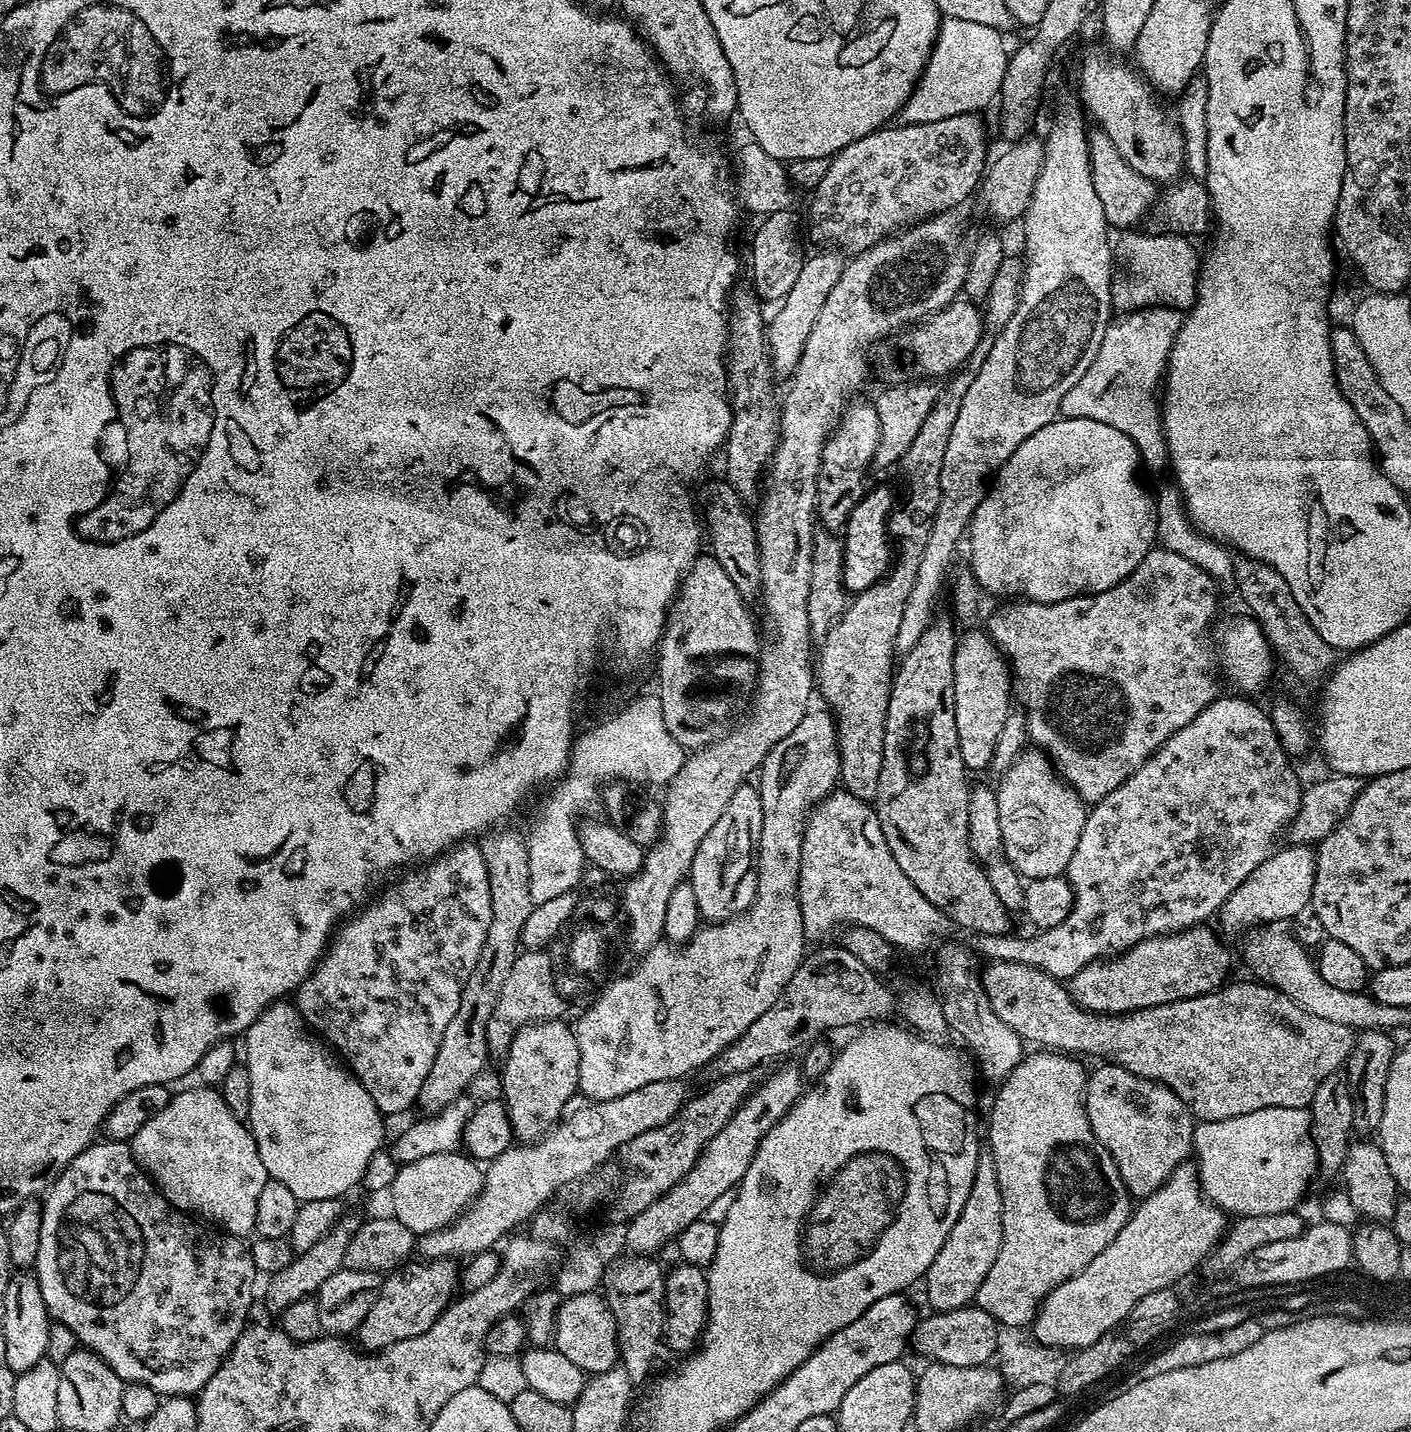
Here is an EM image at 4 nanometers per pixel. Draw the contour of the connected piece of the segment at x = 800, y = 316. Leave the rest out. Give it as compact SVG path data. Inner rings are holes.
M816 250L805 259L798 278L790 292L779 301L776 313L771 314L766 324L768 352L772 358L772 369L784 378L791 377L798 366L798 358L802 358L802 350L806 346L806 338L810 338L810 330L814 330L814 318L818 318L818 310L826 302L826 294L834 290L838 278L842 278L845 257L836 250Z

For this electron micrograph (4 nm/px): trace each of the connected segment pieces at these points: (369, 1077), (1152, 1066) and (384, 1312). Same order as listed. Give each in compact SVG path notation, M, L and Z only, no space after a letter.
M457 842L447 852L405 871L404 874L405 876L397 884L390 885L372 905L369 903L361 907L333 931L328 946L324 949L324 955L316 964L316 969L300 983L294 993L296 1009L300 1011L308 1027L312 1029L313 1033L323 1037L343 1057L352 1075L368 1091L370 1098L376 1104L376 1109L384 1116L398 1114L398 1110L412 1108L417 1103L422 1082L426 1080L430 1066L434 1065L439 1042L442 1040L446 1026L449 1025L450 1018L457 1013L463 987L466 986L467 979L473 973L474 966L478 964L478 956L490 927L490 878L486 874L486 862L483 854L480 853L479 843Z
M1000 960L989 963L987 967L982 972L986 998L990 998L990 1006L994 1010L994 1014L998 1014L998 1018L1002 1018L1002 1022L1006 1022L1006 1026L1010 1026L1010 1030L1019 1034L1021 1041L1033 1040L1036 1046L1043 1046L1045 1049L1055 1050L1061 1054L1079 1054L1081 1057L1104 1056L1100 1058L1107 1058L1111 1063L1119 1064L1120 1067L1130 1070L1142 1078L1155 1080L1158 1084L1166 1085L1188 1107L1193 1117L1200 1122L1238 1118L1238 1114L1250 1114L1254 1110L1262 1110L1263 1108L1308 1108L1314 1098L1314 1090L1318 1090L1322 1078L1341 1071L1347 1065L1348 1055L1356 1047L1356 1036L1353 1029L1342 1026L1338 1022L1329 1022L1326 1018L1317 1018L1316 1015L1310 1014L1310 1010L1302 1010L1302 1006L1298 1006L1288 996L1283 996L1276 988L1269 988L1263 982L1251 982L1252 984L1228 982L1214 992L1207 992L1194 998L1186 998L1178 1002L1166 1002L1162 1006L1140 1008L1137 1012L1125 1012L1123 1016L1105 1016L1102 1012L1091 1012L1075 1004L1067 987L1040 968L1014 961Z
M421 1259L419 1261L420 1264L412 1263L405 1262L400 1267L392 1269L391 1272L383 1277L378 1298L374 1302L370 1314L366 1314L366 1318L360 1323L358 1329L358 1337L360 1336L359 1347L363 1351L367 1353L381 1352L383 1348L389 1348L393 1340L414 1338L418 1334L430 1330L430 1326L434 1326L434 1322L448 1309L449 1304L452 1303L454 1297L457 1295L461 1269L458 1267L455 1259Z

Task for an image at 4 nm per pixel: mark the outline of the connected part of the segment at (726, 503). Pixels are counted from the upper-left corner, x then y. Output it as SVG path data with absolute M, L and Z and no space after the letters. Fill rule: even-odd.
M726 479L712 480L708 489L704 492L704 504L702 500L702 516L706 521L706 536L712 539L711 555L730 574L730 582L742 594L745 602L755 601L760 594L760 551L756 541L756 525L753 517L744 513L745 501L740 499Z

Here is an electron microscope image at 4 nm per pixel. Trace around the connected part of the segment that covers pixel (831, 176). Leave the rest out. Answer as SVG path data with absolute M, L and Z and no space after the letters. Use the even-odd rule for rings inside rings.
M962 113L956 116L948 116L942 120L934 122L914 123L914 124L895 124L887 125L883 128L877 128L868 135L864 135L860 139L856 139L850 143L849 146L843 148L842 151L835 153L829 159L826 173L822 176L822 180L818 182L812 190L813 198L808 208L808 218L806 214L806 234L808 230L809 236L818 244L818 246L829 246L843 251L848 250L850 254L861 252L868 249L870 246L877 244L878 241L884 239L888 235L899 231L901 228L907 227L912 223L918 222L922 219L927 219L937 212L951 211L955 209L954 206L964 201L971 193L975 193L976 187L979 185L983 174L986 170L988 157L986 158L986 134L984 132L984 124L979 119L977 113Z

